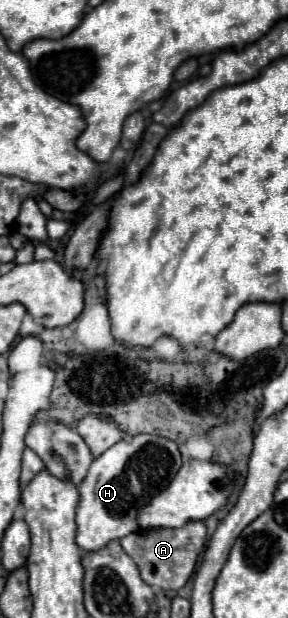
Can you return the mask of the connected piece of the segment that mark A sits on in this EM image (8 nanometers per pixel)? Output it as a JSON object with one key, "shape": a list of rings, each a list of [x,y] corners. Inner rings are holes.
{"shape":[[[192,521],[180,529],[142,529],[120,539],[120,545],[136,561],[140,575],[148,585],[178,591],[194,575],[196,561],[206,545],[206,535],[204,521]]]}

